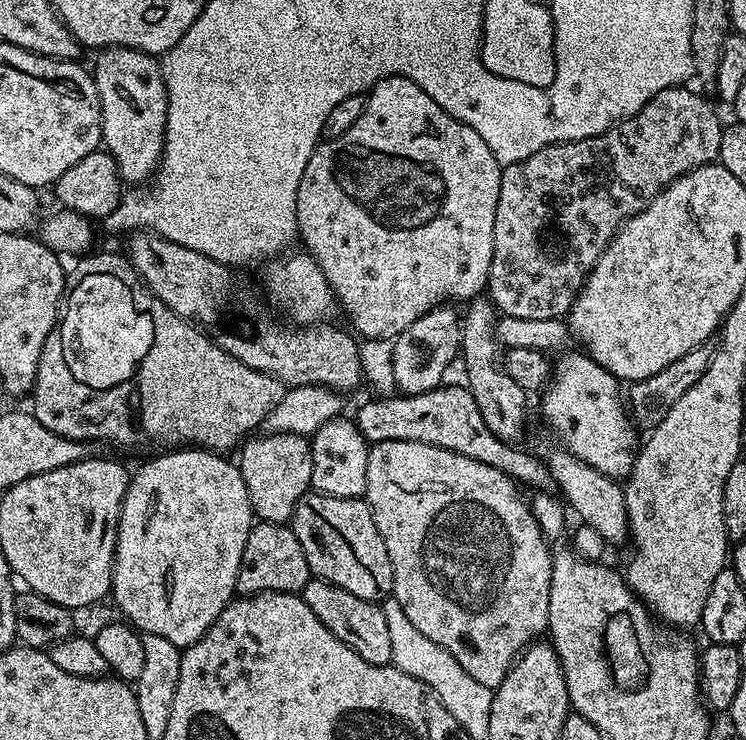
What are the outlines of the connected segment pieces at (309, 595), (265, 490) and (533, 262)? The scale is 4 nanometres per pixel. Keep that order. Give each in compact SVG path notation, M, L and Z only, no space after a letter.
M310 579L303 590L306 606L314 610L314 618L334 634L346 646L350 646L366 662L371 664L391 664L390 629L386 627L386 614L379 603L358 598L358 594L350 594L350 590L342 590L342 586L334 586L325 580Z
M274 432L252 439L239 449L238 467L246 482L255 519L265 524L288 524L294 514L294 506L312 486L312 445L309 437Z
M691 87L667 88L662 94L654 94L646 106L635 116L629 116L626 120L619 120L613 128L608 128L602 134L571 140L565 144L551 144L538 154L530 154L522 162L503 165L500 173L500 189L498 190L498 210L494 214L494 254L488 271L487 295L490 297L497 313L513 316L514 318L554 318L559 320L567 317L568 311L576 301L576 295L584 287L585 278L592 272L592 267L598 262L598 258L606 250L608 243L616 237L620 228L634 214L638 214L648 206L662 189L670 186L687 172L692 172L698 166L706 166L713 163L719 157L720 143L722 142L722 123L720 116L712 109L708 100L703 100L696 92L691 92Z

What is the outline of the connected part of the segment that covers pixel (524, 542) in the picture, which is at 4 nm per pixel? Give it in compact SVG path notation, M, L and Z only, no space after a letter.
M387 440L381 444L373 444L368 450L366 466L366 499L372 507L372 517L378 526L378 534L382 534L382 542L386 542L386 550L390 554L392 567L391 595L406 610L406 618L430 638L439 648L450 650L454 658L482 686L495 690L502 678L512 668L517 656L537 638L545 635L548 627L548 611L550 610L550 574L552 573L552 551L549 541L545 540L538 522L534 518L527 499L520 497L521 489L517 481L486 462L478 462L474 458L466 458L454 450L446 450L442 446L430 446L426 442L410 442L409 440Z

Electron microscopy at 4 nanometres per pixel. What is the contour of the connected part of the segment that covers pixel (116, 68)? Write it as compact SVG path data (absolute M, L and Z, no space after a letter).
M102 48L95 53L96 68L91 69L92 79L96 81L100 99L100 138L103 151L114 158L120 171L121 181L136 186L153 175L160 167L160 156L164 153L164 131L166 130L166 86L162 78L160 60L133 48Z

